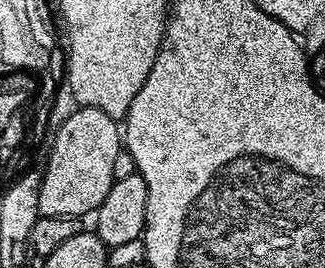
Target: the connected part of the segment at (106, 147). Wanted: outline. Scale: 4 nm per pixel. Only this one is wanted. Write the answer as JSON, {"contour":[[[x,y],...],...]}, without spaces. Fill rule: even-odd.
{"contour":[[[76,107],[59,124],[47,165],[42,165],[43,181],[39,187],[40,216],[86,217],[105,202],[113,178],[113,161],[121,151],[121,128],[116,117],[105,110]]]}

